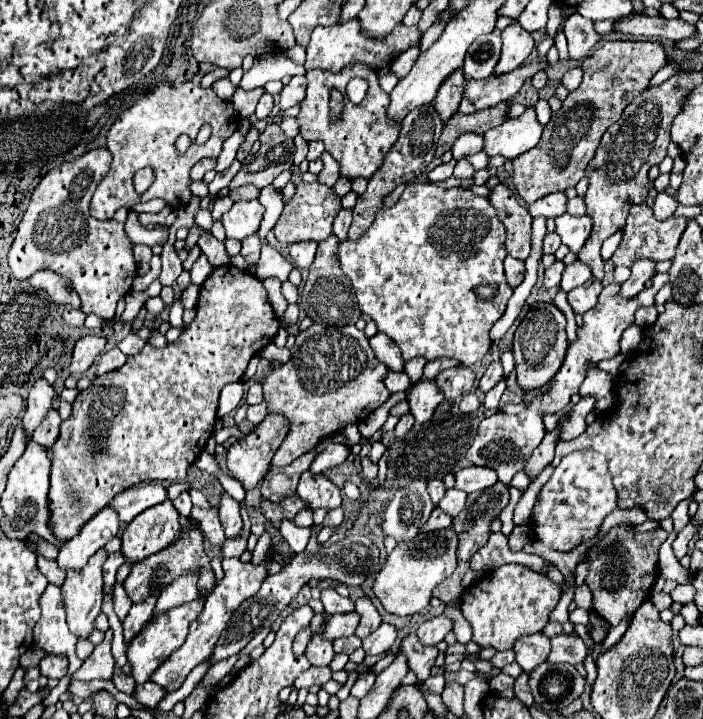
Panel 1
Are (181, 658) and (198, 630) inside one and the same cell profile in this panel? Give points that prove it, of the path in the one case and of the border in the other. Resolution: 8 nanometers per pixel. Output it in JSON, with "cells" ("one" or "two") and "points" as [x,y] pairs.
{"cells":"one","points":[[190,644]]}

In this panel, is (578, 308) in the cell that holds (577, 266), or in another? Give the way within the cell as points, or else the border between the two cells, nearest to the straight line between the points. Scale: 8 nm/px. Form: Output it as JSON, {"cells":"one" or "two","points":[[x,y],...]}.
{"cells":"two","points":[[568,293],[573,288],[578,288],[581,284],[585,284],[592,277]]}

